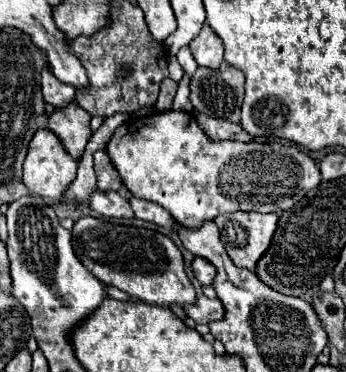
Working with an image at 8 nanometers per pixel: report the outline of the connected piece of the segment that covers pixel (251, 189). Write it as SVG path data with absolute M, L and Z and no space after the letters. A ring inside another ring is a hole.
M165 110L151 112L147 116L133 116L121 124L105 146L115 170L119 172L123 184L135 198L145 198L163 206L181 226L197 230L205 221L215 216L235 210L245 212L283 212L289 210L295 200L305 196L311 188L321 182L321 172L317 164L301 152L297 146L281 142L215 142L199 128L197 120L189 112Z

